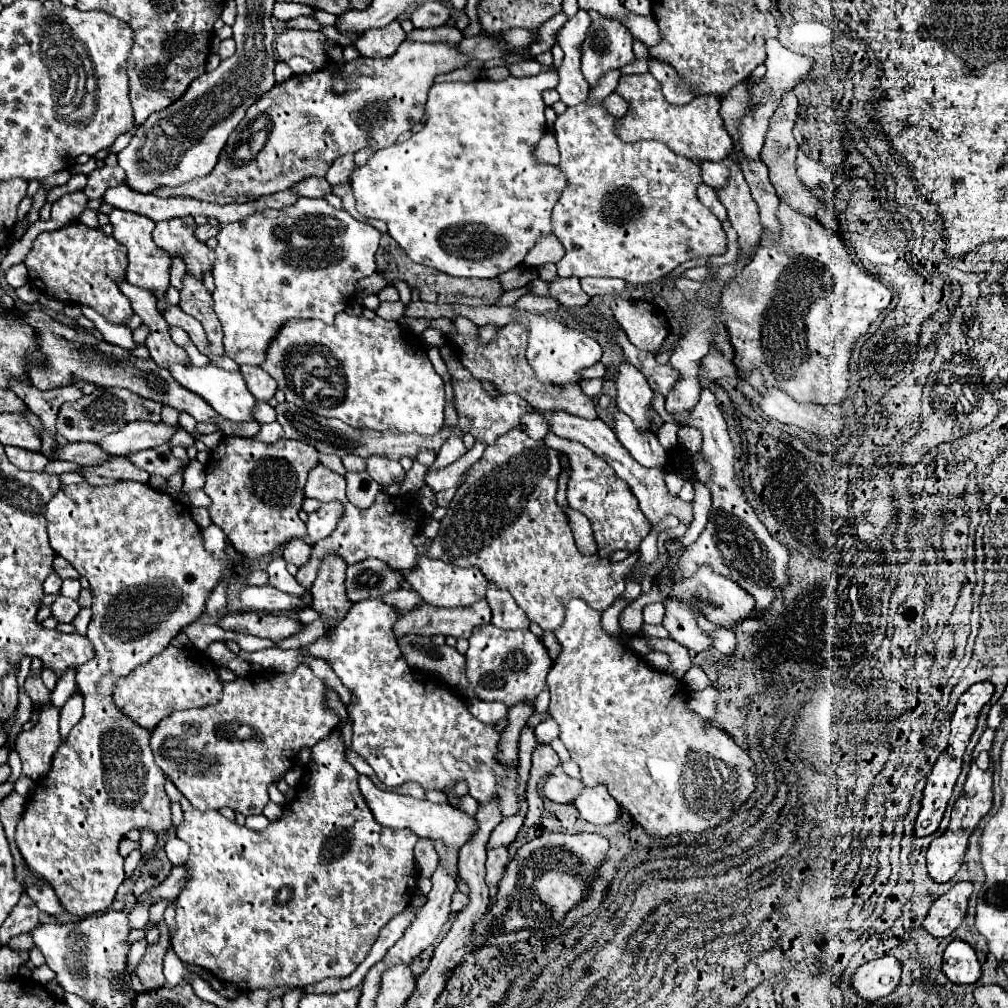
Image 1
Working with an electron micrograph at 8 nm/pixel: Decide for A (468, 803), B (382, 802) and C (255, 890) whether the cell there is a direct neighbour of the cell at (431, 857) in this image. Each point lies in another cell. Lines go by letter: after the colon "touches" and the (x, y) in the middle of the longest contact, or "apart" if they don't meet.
A: apart
B: touches (426, 839)
C: touches (414, 858)

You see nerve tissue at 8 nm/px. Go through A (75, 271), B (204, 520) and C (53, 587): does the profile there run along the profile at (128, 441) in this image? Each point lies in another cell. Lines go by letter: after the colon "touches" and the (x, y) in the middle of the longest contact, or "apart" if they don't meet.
A: apart
B: apart
C: apart

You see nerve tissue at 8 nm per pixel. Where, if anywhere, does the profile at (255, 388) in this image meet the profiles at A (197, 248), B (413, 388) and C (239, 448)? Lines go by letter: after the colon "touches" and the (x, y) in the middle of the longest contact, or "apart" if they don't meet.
A: apart
B: touches (270, 376)
C: apart

